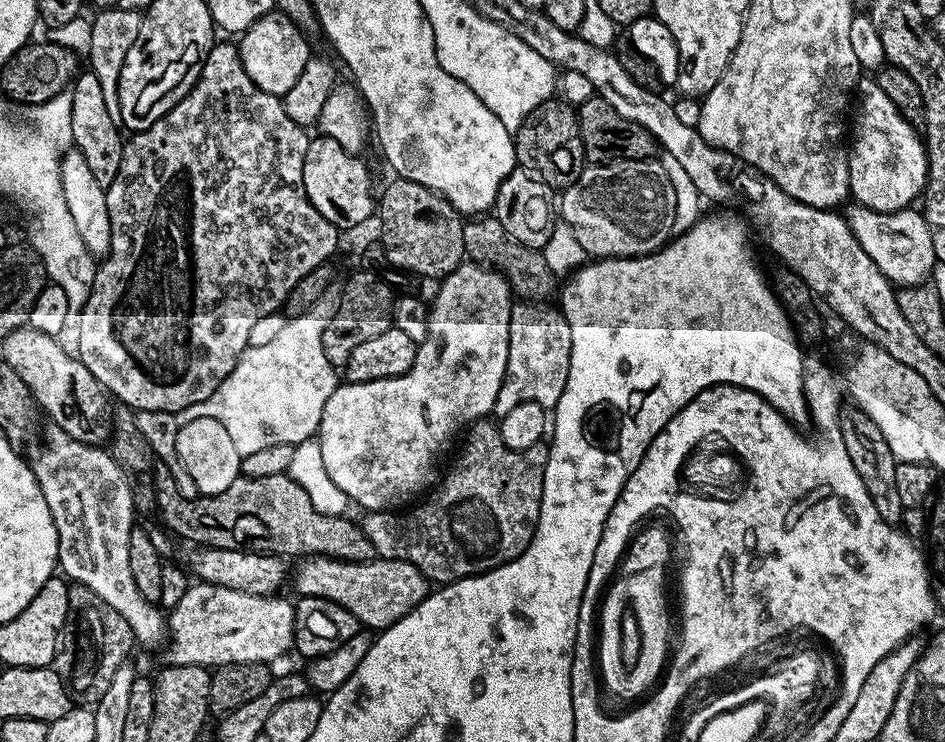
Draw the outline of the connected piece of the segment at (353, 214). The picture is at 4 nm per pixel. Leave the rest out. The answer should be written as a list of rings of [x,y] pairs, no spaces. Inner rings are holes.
[[[316,134],[308,141],[306,158],[302,162],[302,186],[306,190],[306,198],[310,198],[314,210],[318,210],[318,214],[322,214],[322,218],[326,218],[326,222],[333,224],[337,230],[356,228],[359,224],[366,223],[371,216],[373,219],[378,208],[374,194],[372,198],[372,176],[360,159],[361,157],[357,153],[342,150],[342,146],[338,146],[338,142],[334,142],[334,138]]]

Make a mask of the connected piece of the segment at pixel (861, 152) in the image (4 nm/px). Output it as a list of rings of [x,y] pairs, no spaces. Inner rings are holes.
[[[864,78],[861,79],[858,85],[859,95],[864,95],[864,97],[860,100],[860,113],[855,113],[854,116],[854,135],[850,140],[850,151],[848,154],[848,191],[850,193],[851,199],[855,201],[855,203],[860,204],[863,208],[869,208],[870,210],[874,210],[875,212],[903,212],[909,206],[915,205],[912,204],[921,199],[924,185],[928,183],[928,153],[926,151],[925,141],[922,139],[921,133],[916,131],[915,128],[912,128],[911,125],[908,124],[906,118],[899,113],[897,108],[894,106],[894,102],[890,100],[883,93],[883,90],[879,88],[876,84],[875,79],[872,78]]]

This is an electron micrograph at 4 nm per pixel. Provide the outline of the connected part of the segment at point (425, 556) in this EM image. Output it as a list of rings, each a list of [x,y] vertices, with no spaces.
[[[477,420],[467,429],[460,457],[444,481],[442,476],[427,499],[420,502],[425,504],[417,503],[405,520],[396,510],[365,515],[362,527],[377,557],[408,560],[429,581],[443,586],[509,564],[527,550],[540,517],[549,445],[541,442],[524,452],[510,450],[502,442],[499,427],[490,421]]]

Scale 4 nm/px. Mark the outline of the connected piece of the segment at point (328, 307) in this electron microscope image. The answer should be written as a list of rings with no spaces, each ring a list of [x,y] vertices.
[[[329,286],[306,314],[289,318],[271,312],[259,320],[250,329],[248,349],[238,358],[234,370],[210,398],[176,412],[177,424],[182,427],[198,419],[222,422],[240,456],[254,454],[265,446],[278,446],[278,442],[297,445],[313,439],[320,431],[322,410],[338,387],[338,372],[326,358],[322,334],[339,298],[340,288]]]

